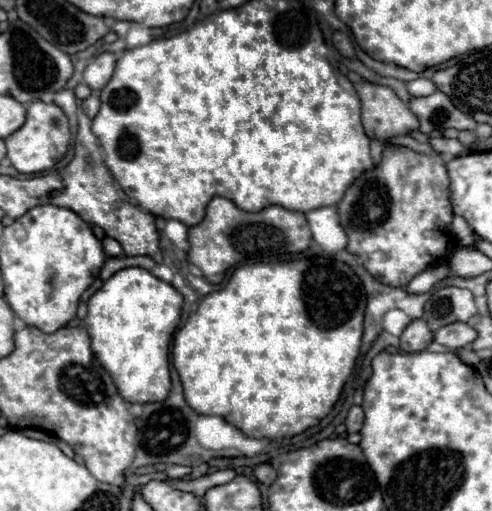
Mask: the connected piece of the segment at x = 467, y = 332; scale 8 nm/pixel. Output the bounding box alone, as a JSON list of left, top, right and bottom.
[434,322,476,350]

